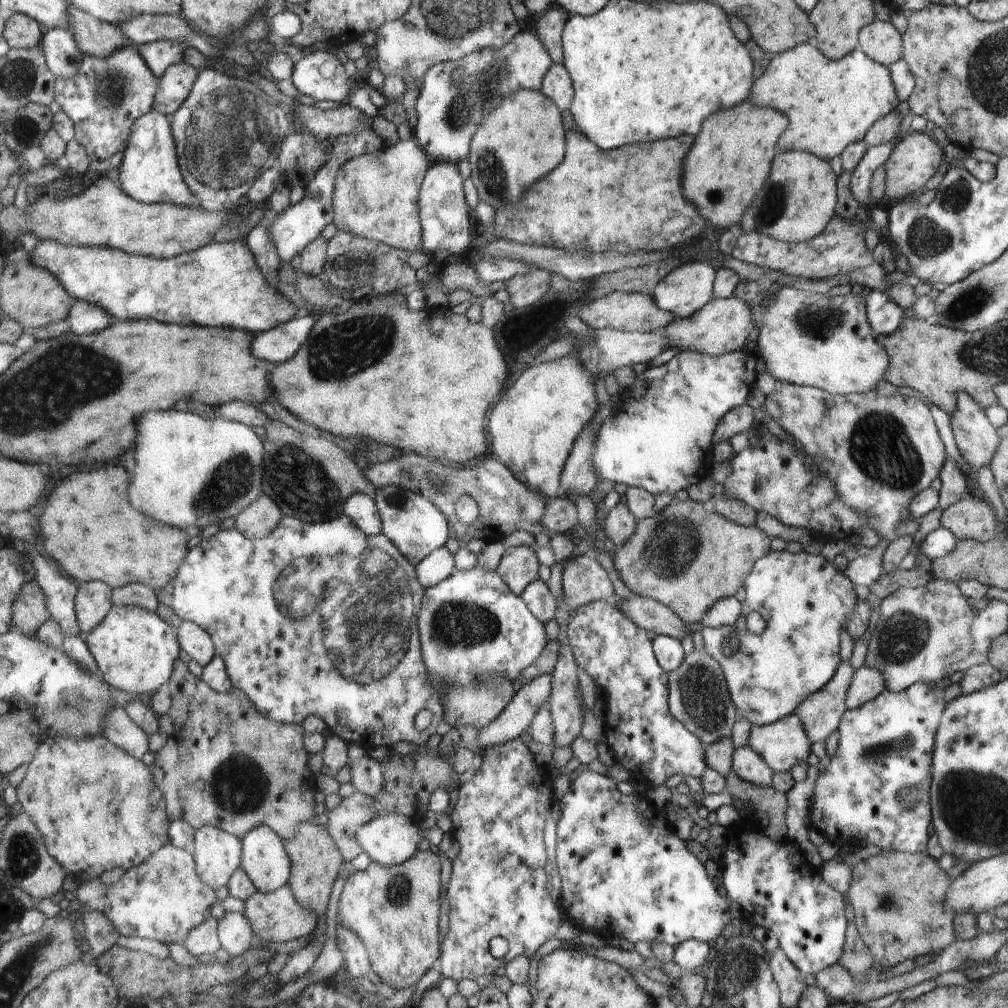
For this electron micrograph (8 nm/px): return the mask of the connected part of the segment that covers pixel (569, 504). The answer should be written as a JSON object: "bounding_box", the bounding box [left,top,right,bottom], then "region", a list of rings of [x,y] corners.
{"bounding_box":[542,488,577,535],"region":[[[564,488],[560,494],[546,499],[546,511],[542,516],[543,532],[551,535],[570,534],[577,526],[576,506],[572,500],[564,496]]]}

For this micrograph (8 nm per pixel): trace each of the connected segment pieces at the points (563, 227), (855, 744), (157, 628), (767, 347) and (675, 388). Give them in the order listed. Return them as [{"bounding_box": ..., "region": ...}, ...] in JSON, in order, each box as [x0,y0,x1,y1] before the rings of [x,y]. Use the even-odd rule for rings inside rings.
[{"bounding_box":[493,130,704,254],"region":[[[570,130],[570,144],[566,144],[566,164],[550,172],[526,190],[526,196],[518,200],[512,208],[495,210],[493,236],[529,246],[562,248],[564,252],[604,252],[606,248],[620,254],[630,254],[636,250],[671,251],[670,246],[684,246],[700,234],[704,220],[698,210],[684,200],[680,192],[680,158],[694,144],[692,136],[678,136],[670,140],[660,140],[658,144],[628,144],[626,148],[600,150],[584,134]]]},{"bounding_box":[809,682,944,853],"region":[[[918,682],[902,692],[884,690],[877,698],[860,708],[848,710],[837,729],[840,742],[830,764],[820,770],[814,782],[814,804],[810,808],[809,826],[828,837],[845,836],[854,848],[873,844],[884,851],[922,853],[926,850],[930,813],[930,780],[932,780],[932,750],[936,742],[944,700],[942,690],[934,683]],[[914,786],[918,790],[918,802],[904,810],[898,804],[898,790]]]},{"bounding_box":[86,605,183,696],"region":[[[115,605],[105,622],[86,639],[109,687],[126,690],[134,695],[152,696],[169,684],[183,649],[179,629],[168,624],[157,611],[142,606]]]},{"bounding_box":[754,286,890,395],"region":[[[790,286],[775,287],[762,303],[764,306],[754,312],[754,324],[758,328],[756,342],[760,347],[760,357],[766,363],[766,372],[776,382],[815,387],[833,395],[876,391],[879,382],[884,380],[890,360],[869,324],[865,296],[866,292],[853,294],[851,291],[846,296],[830,296]]]},{"bounding_box":[592,349,756,496],"region":[[[683,349],[666,364],[656,367],[648,365],[640,376],[636,376],[634,386],[630,388],[630,400],[632,401],[620,402],[620,406],[614,409],[614,414],[610,414],[600,427],[600,430],[598,430],[598,436],[596,436],[596,442],[594,442],[594,456],[592,456],[592,464],[594,464],[594,468],[596,468],[596,474],[598,474],[599,478],[613,482],[614,485],[620,483],[625,484],[627,487],[642,488],[642,490],[650,492],[652,496],[659,494],[674,496],[676,492],[685,491],[689,486],[700,483],[705,479],[706,474],[708,474],[706,460],[708,460],[708,454],[712,456],[712,434],[714,434],[714,428],[716,428],[718,422],[720,422],[724,414],[726,414],[730,408],[746,405],[748,392],[752,390],[752,384],[754,384],[754,376],[756,376],[756,374],[754,374],[754,358],[750,358],[750,356],[744,354],[742,350],[722,355],[710,355],[697,352],[696,350]]]}]

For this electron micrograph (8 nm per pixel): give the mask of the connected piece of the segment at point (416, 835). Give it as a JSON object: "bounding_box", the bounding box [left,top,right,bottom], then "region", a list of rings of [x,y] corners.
{"bounding_box":[357,813,420,866],"region":[[[403,813],[378,816],[357,833],[358,844],[371,862],[382,866],[406,863],[419,850],[420,826]]]}

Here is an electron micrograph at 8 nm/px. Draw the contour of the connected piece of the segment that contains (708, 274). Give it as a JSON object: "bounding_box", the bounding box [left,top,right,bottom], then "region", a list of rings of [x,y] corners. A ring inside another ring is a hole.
{"bounding_box":[653,262,716,319],"region":[[[704,262],[683,263],[654,288],[653,300],[678,319],[690,318],[713,300],[716,275],[714,267]]]}

